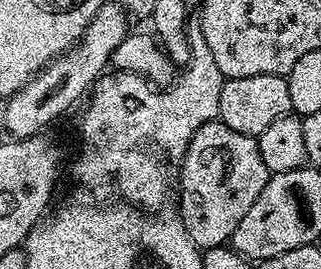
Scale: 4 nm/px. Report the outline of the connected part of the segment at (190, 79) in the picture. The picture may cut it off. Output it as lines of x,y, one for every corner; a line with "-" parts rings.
191,26
188,34
190,62
185,64
183,71
186,72
183,75
181,72
169,87
159,89
143,75
115,70
114,75
103,74
94,84
85,100
86,108
82,111
82,156
78,159
78,171
82,174
83,181
90,183
93,179
114,179
122,194
119,196
125,202
151,213
161,212
165,208
162,206
165,205
166,198
175,194
179,173
176,165
181,164
182,155
188,149
188,141
196,133
196,129
218,119
223,75
208,49
200,27

